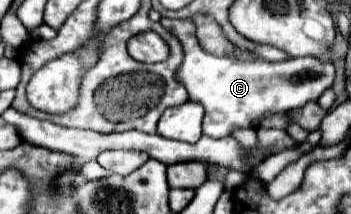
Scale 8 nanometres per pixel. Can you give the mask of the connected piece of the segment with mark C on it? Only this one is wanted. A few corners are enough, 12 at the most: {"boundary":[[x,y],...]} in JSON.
{"boundary":[[190,19],[176,79],[206,111],[202,133],[256,129],[316,101],[334,69],[208,55]]}

